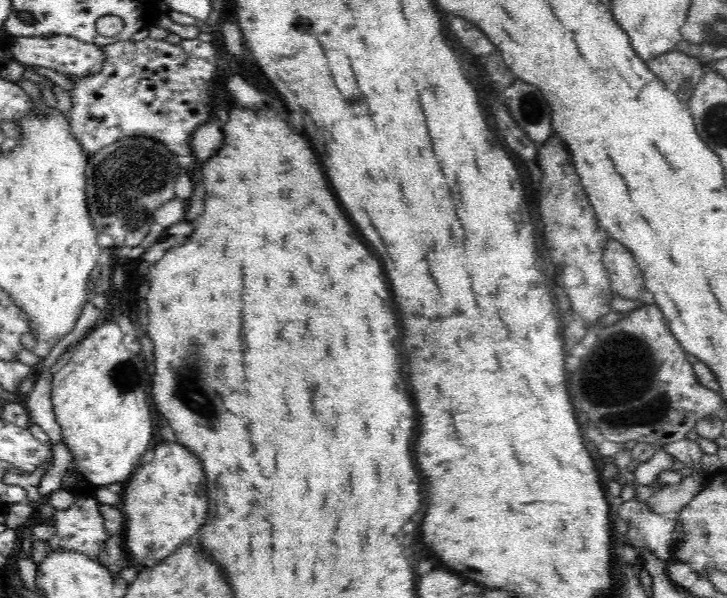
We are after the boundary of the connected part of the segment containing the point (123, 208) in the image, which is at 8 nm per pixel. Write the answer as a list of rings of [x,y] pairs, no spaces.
[[[136,136],[136,138],[120,138],[89,155],[87,169],[85,170],[87,186],[88,210],[98,233],[106,233],[114,239],[116,246],[140,246],[140,242],[148,234],[154,224],[154,214],[160,206],[174,200],[174,178],[178,176],[178,162],[176,155],[168,147],[156,139]]]

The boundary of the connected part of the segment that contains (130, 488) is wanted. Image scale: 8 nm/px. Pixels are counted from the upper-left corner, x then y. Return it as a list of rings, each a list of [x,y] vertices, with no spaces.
[[[158,444],[152,462],[134,470],[124,486],[122,508],[126,516],[124,546],[134,558],[166,560],[184,546],[206,522],[208,496],[200,460],[180,444]]]

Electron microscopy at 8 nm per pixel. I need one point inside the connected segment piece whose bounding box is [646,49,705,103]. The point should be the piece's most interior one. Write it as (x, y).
(681, 73)

